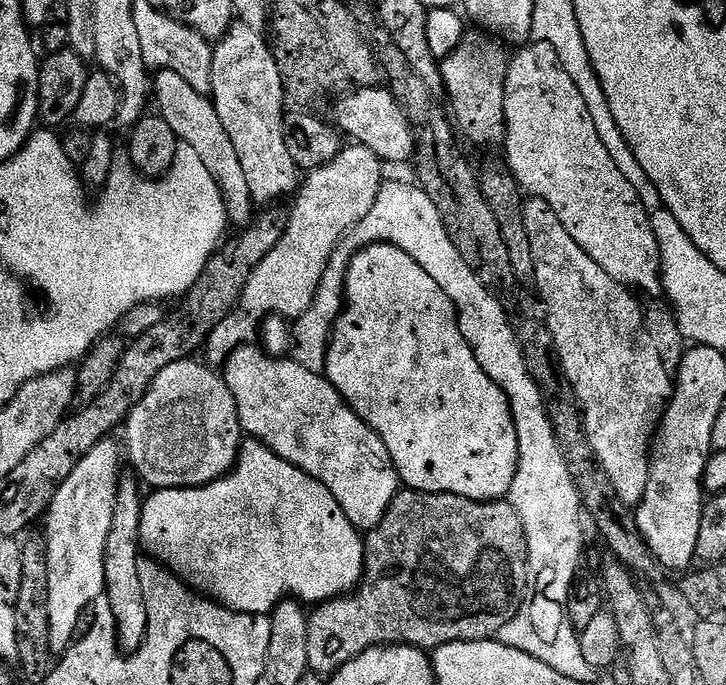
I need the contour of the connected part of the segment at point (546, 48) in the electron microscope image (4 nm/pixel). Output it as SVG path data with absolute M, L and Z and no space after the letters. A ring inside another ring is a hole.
M532 42L517 52L520 53L509 59L506 74L502 151L508 155L507 171L529 197L546 202L546 206L558 214L558 222L566 226L570 238L574 238L574 242L578 242L578 246L582 246L582 250L586 250L586 254L590 254L614 282L637 293L659 297L662 292L660 251L658 238L654 238L651 215L642 206L638 194L634 194L634 186L630 186L618 170L614 158L610 158L606 146L602 146L602 138L598 138L598 130L594 130L594 122L590 119L590 110L586 110L586 101L582 94L578 94L578 86L574 86L570 74L562 70L554 46Z

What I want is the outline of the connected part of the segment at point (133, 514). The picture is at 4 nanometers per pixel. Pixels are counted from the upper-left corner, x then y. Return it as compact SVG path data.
M121 475L114 502L114 522L110 522L110 538L106 538L104 555L104 596L109 610L114 614L116 643L124 654L140 649L148 629L148 611L142 598L142 581L138 578L138 562L142 559L140 523L145 501L145 497L140 496L139 487L141 485L135 475Z

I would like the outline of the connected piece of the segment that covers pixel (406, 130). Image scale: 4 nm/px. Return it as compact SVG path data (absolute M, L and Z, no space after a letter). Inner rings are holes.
M387 87L356 88L335 101L331 119L335 127L349 141L364 144L374 150L376 157L385 165L404 164L417 155L416 133L410 126L402 106L394 99ZM348 135L348 136L347 136Z

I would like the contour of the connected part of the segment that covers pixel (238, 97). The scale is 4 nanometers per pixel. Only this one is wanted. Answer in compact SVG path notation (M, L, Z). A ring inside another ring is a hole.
M243 22L228 29L228 34L215 41L212 50L212 90L210 99L218 110L218 118L222 118L222 126L226 134L234 142L238 158L242 162L242 171L246 174L246 182L250 186L250 194L257 205L269 202L280 202L283 196L291 197L298 188L298 169L294 158L290 158L290 150L286 150L284 137L284 118L286 115L286 97L284 79L276 65L269 41L260 37L257 29Z

